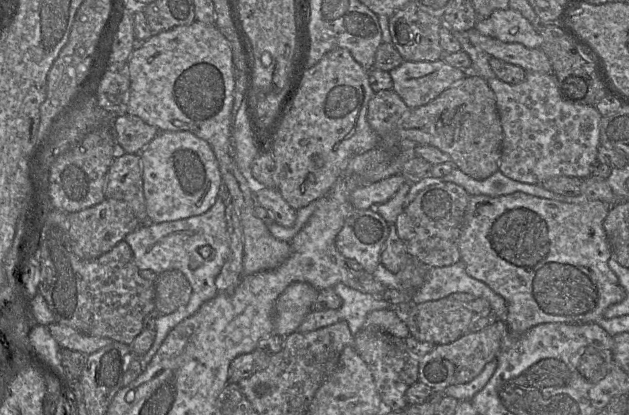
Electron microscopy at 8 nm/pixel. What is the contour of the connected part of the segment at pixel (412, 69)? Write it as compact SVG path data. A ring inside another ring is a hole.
M439 59L432 62L404 60L389 73L393 81L392 89L410 109L415 109L429 103L463 79L468 71Z

